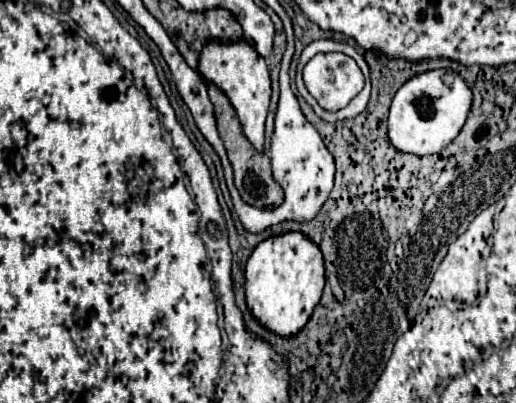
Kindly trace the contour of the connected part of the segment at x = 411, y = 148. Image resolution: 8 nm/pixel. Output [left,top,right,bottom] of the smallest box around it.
[389,70,471,156]

